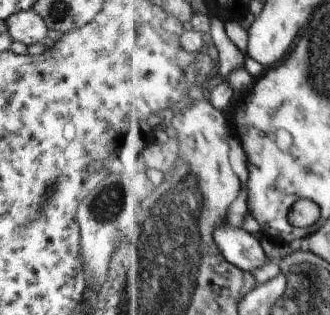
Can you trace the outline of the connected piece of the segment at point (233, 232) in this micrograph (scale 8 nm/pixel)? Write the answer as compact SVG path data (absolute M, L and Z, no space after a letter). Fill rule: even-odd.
M227 222L216 228L216 244L226 260L245 271L252 271L270 262L259 238L246 229L234 228Z

